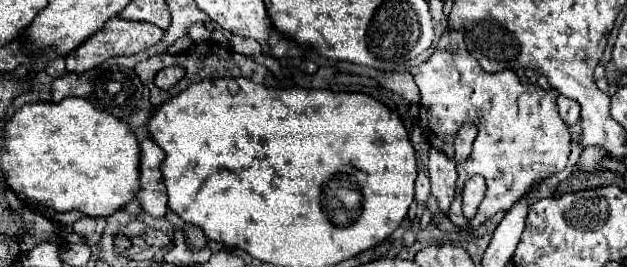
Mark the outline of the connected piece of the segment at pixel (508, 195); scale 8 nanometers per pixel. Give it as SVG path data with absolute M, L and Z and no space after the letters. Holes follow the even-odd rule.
M446 30L442 38L438 40L434 54L420 66L410 68L412 76L416 78L416 84L420 88L420 114L418 114L418 126L422 130L422 136L436 148L442 150L450 160L454 160L454 140L456 140L456 130L460 130L464 124L474 124L478 128L478 136L472 144L472 154L456 164L458 170L458 180L456 180L456 196L454 202L448 210L450 220L456 226L470 226L478 228L484 220L494 216L500 210L510 210L514 202L518 202L534 182L544 180L556 172L562 172L568 156L570 156L570 130L566 122L558 114L556 98L558 92L554 88L540 88L534 84L520 84L516 80L516 73L512 70L502 70L496 74L484 72L478 62L472 58L472 54L464 48L464 38L462 32L456 30ZM480 174L486 180L486 196L478 208L478 214L472 220L466 220L462 214L462 184L474 176Z

